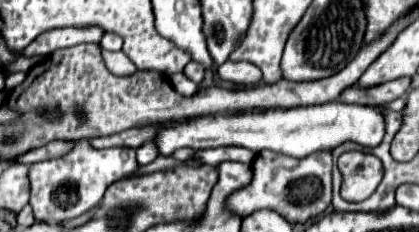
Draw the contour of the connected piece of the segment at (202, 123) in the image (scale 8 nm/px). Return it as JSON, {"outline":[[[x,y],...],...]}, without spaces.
{"outline":[[[326,102],[316,106],[300,106],[300,108],[280,108],[270,112],[256,114],[208,114],[192,118],[192,122],[176,124],[172,128],[160,130],[156,136],[156,144],[162,156],[172,156],[178,148],[218,148],[218,146],[244,146],[252,152],[272,150],[280,154],[288,154],[294,158],[306,158],[308,154],[320,150],[334,150],[344,142],[354,142],[366,148],[374,148],[384,138],[384,106],[360,106],[360,104],[344,104],[344,102]]]}

